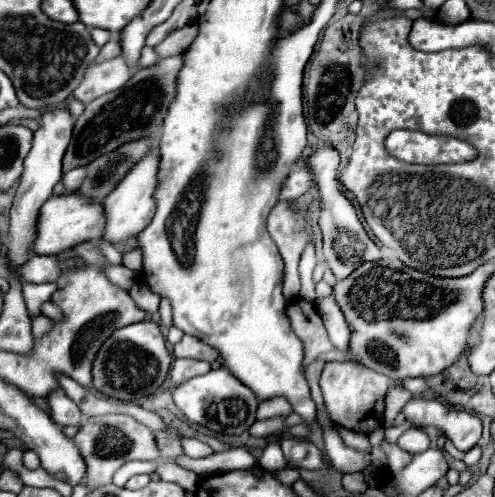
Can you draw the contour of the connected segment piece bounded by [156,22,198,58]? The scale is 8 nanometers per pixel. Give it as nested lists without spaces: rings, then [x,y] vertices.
[[[188,22],[184,28],[174,30],[172,34],[168,34],[164,38],[164,42],[158,44],[156,52],[158,52],[160,58],[182,54],[182,52],[186,52],[190,48],[190,44],[194,42],[196,36],[198,36],[198,22]]]

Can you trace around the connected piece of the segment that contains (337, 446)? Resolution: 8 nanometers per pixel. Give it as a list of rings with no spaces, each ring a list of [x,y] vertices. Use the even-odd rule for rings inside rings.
[[[322,426],[322,436],[324,436],[324,444],[326,444],[326,454],[330,456],[334,468],[338,472],[342,472],[342,474],[362,472],[370,464],[370,454],[358,452],[358,450],[352,450],[348,446],[344,446],[338,432]]]

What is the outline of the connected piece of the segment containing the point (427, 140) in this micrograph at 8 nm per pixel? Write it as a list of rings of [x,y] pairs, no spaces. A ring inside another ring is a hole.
[[[394,130],[386,138],[386,150],[390,156],[408,164],[454,164],[470,162],[478,156],[472,144],[448,138],[430,136],[416,130]]]

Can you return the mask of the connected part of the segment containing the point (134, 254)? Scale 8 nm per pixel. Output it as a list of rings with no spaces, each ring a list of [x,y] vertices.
[[[139,248],[127,252],[123,256],[123,265],[137,272],[142,268],[142,252]]]

